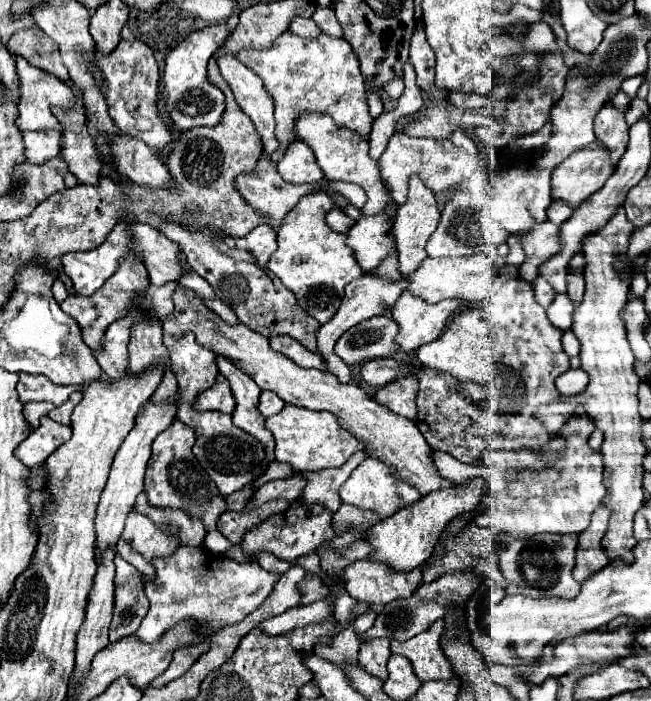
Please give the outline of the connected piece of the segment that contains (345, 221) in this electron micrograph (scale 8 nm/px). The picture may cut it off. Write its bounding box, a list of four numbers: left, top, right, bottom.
[327,208,355,232]

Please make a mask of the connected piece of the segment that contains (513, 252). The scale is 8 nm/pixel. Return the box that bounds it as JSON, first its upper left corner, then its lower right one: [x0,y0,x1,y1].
[505,234,525,268]

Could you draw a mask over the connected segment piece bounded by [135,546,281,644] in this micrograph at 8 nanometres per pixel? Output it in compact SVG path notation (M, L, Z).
M181 546L167 558L155 558L153 566L157 576L153 582L145 582L145 594L151 598L151 606L135 632L135 636L147 644L157 642L165 630L187 618L199 622L199 630L203 632L217 632L227 624L241 622L249 612L263 604L281 576L263 570L255 562L223 560L217 554L191 546Z

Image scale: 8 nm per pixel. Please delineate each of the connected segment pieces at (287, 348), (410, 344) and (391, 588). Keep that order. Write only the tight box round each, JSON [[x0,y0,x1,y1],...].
[[269,334,327,370],[393,290,461,352],[343,560,421,606]]

